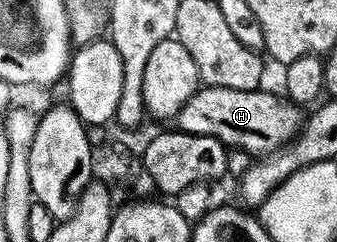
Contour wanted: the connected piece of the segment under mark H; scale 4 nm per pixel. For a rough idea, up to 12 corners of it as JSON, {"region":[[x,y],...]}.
{"region":[[201,85],[174,119],[184,134],[272,154],[304,124],[260,90]]}

